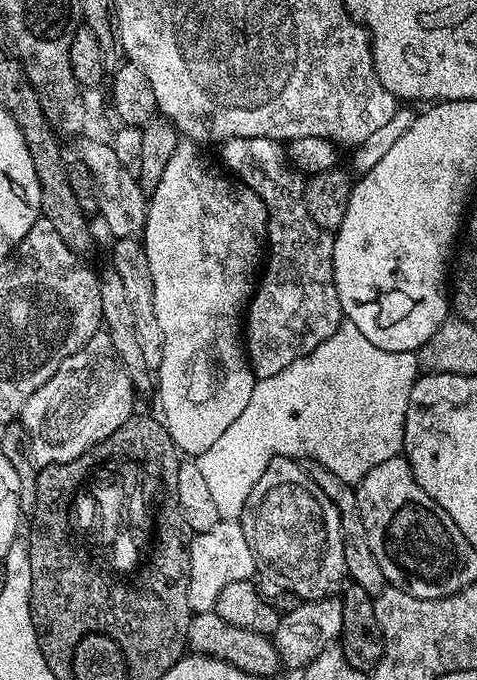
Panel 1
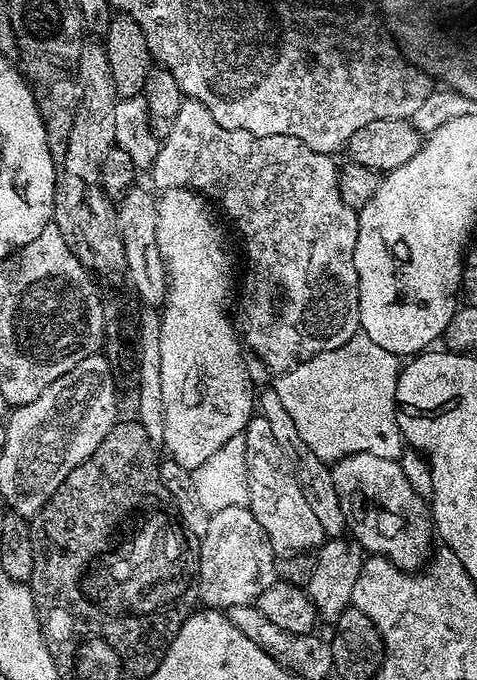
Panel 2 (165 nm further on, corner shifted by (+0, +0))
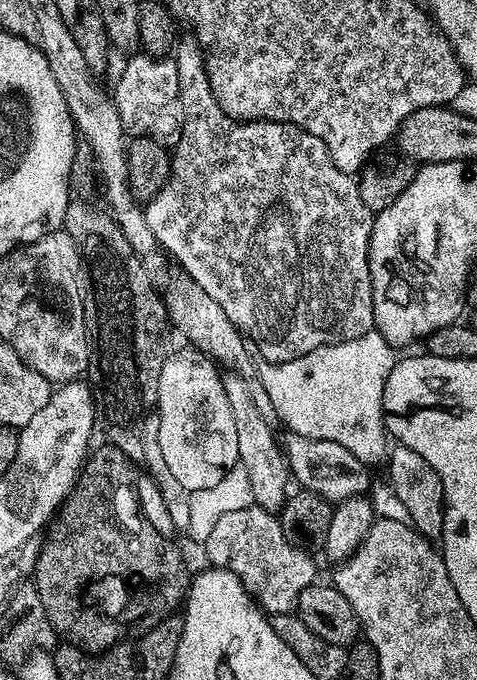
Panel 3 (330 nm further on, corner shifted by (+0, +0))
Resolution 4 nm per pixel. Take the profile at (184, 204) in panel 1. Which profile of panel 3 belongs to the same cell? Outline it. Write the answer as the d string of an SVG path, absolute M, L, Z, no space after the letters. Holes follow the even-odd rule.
M192 346L171 353L162 366L162 378L158 378L156 408L161 418L158 441L163 459L187 492L218 486L237 467L238 433L217 361Z

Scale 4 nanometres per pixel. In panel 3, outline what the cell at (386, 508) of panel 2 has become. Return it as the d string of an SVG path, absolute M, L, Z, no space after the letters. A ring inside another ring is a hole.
M295 434L285 435L282 449L288 460L288 470L293 481L296 480L301 489L313 492L333 502L349 500L355 496L365 495L368 488L369 465L363 464L346 446L338 446L338 442L326 442L318 438L306 438Z

